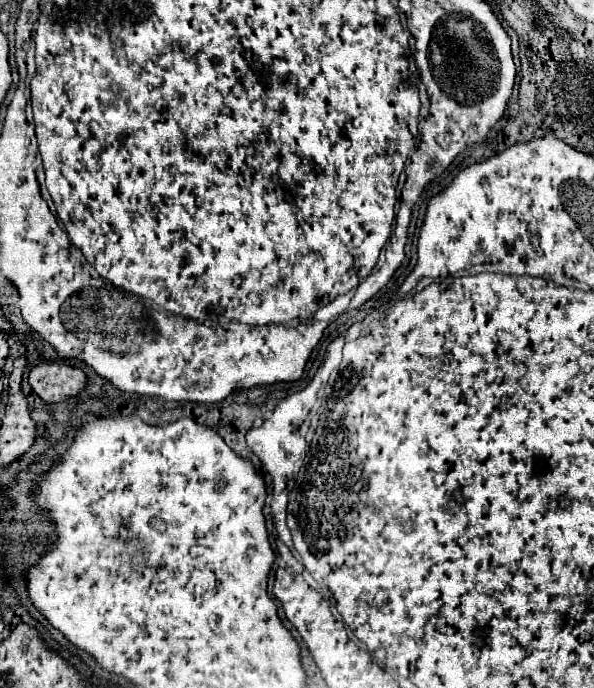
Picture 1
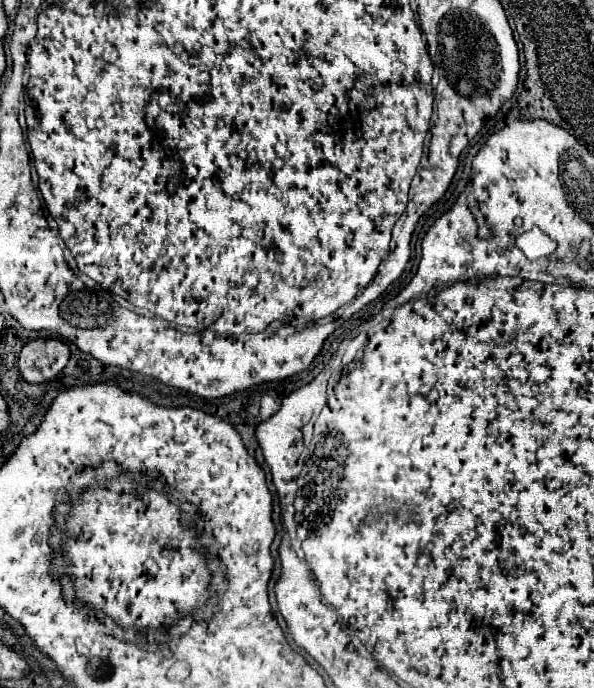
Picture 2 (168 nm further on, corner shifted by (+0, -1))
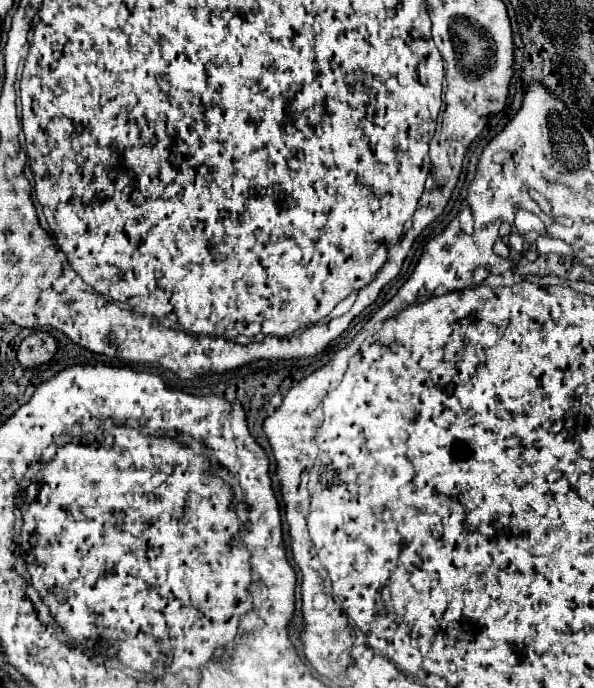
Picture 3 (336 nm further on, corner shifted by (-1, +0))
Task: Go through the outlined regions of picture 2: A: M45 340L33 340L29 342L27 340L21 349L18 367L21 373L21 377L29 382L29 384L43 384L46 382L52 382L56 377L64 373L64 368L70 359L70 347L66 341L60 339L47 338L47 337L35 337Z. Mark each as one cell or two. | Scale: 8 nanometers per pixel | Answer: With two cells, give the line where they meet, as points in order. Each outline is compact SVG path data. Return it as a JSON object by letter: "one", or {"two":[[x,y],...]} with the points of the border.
{"A":"one"}

